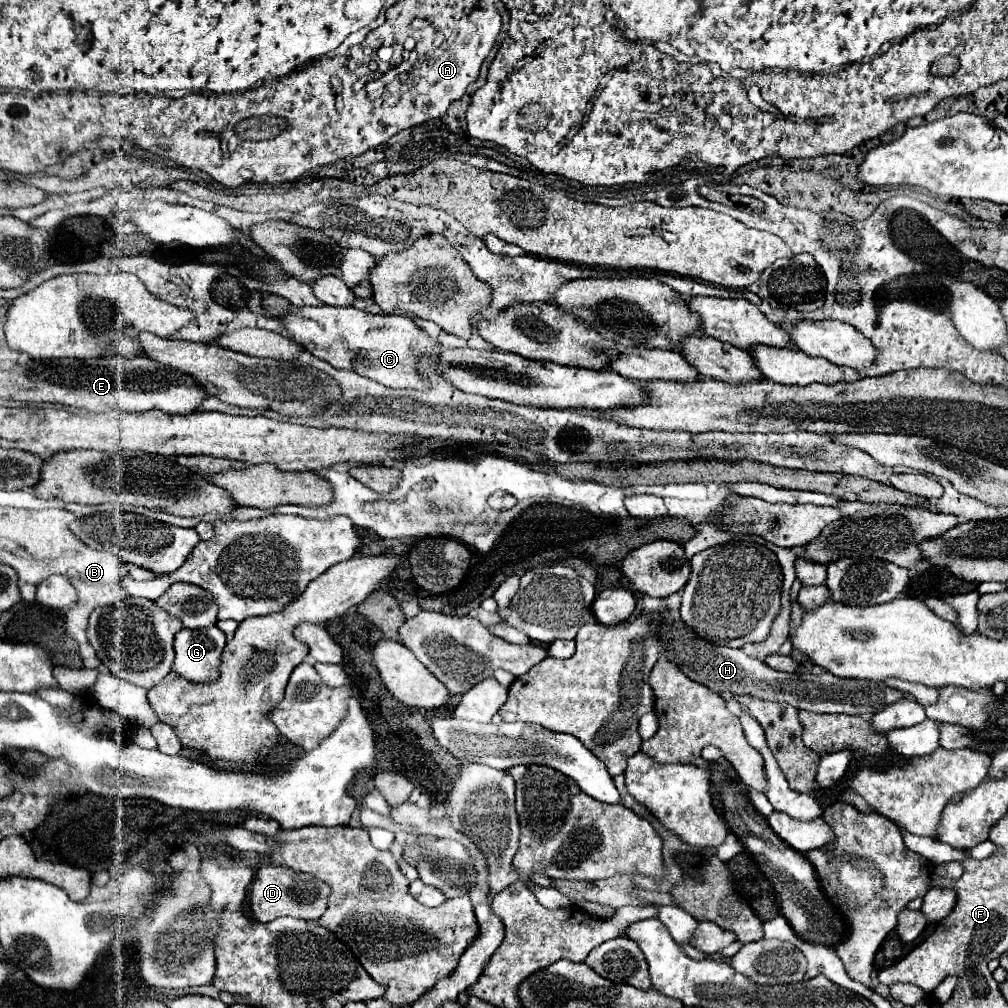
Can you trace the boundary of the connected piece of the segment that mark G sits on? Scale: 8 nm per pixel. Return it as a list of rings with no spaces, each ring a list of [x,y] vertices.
[[[210,626],[210,628],[200,628],[200,630],[190,630],[190,628],[182,628],[176,634],[174,640],[174,650],[176,650],[176,658],[174,658],[174,666],[172,670],[190,680],[190,682],[212,682],[218,678],[220,674],[220,664],[222,664],[222,650],[226,646],[226,634],[218,628],[218,626]]]

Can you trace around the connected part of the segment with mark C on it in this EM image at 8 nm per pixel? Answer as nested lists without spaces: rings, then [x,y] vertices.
[[[302,306],[302,308],[294,308],[292,312],[280,316],[280,324],[288,330],[288,334],[294,342],[304,346],[312,356],[326,360],[328,364],[332,364],[338,370],[354,370],[360,376],[372,378],[390,388],[416,388],[416,390],[428,388],[428,382],[416,370],[416,362],[422,354],[426,354],[434,346],[434,340],[424,330],[420,330],[408,316],[370,314],[370,312],[358,310],[354,306],[344,306],[344,308],[340,308],[340,306]]]

